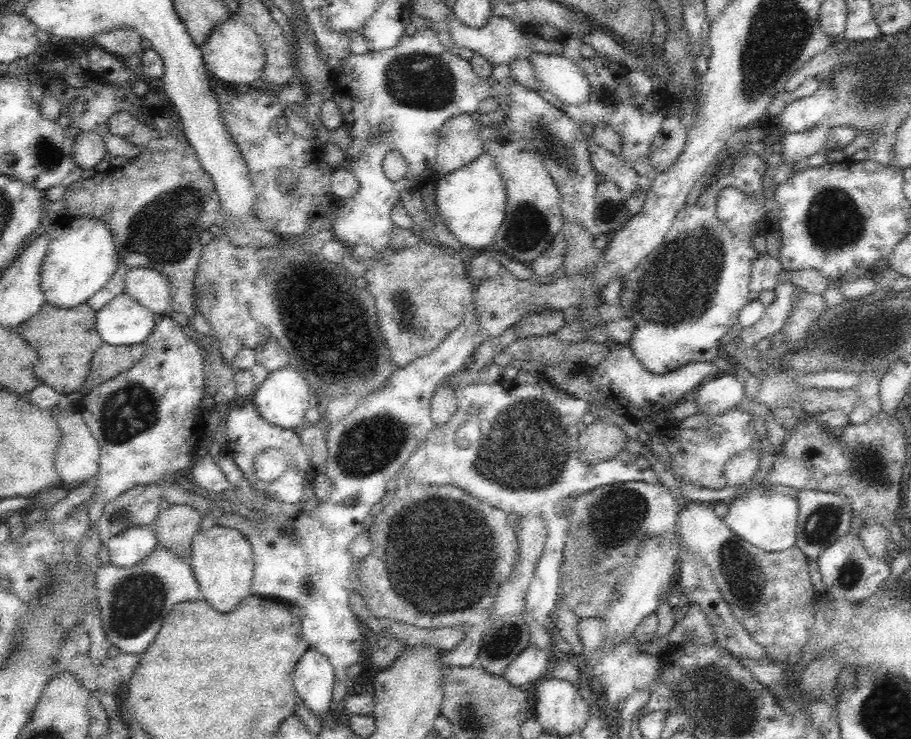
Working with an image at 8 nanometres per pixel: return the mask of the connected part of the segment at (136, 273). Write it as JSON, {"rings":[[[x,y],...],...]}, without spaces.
{"rings":[[[132,268],[126,274],[124,290],[152,313],[170,313],[172,288],[164,274],[150,268]]]}

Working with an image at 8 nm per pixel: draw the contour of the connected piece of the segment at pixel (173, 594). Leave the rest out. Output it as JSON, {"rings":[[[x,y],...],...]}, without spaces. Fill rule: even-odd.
{"rings":[[[157,545],[157,547],[144,560],[131,567],[118,567],[112,563],[101,565],[96,570],[97,606],[101,616],[102,626],[106,631],[106,638],[112,645],[117,646],[121,653],[141,655],[152,644],[165,616],[178,603],[189,600],[202,599],[198,579],[189,562],[178,554]]]}

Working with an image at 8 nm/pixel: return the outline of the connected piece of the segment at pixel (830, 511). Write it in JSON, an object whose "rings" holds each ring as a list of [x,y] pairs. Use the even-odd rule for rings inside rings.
{"rings":[[[805,489],[798,493],[799,508],[796,526],[796,548],[799,548],[809,560],[817,560],[824,548],[834,544],[848,533],[852,522],[851,502],[845,496],[816,489]]]}

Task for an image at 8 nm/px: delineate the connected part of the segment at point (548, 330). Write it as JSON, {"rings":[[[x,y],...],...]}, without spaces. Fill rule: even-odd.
{"rings":[[[544,307],[524,313],[513,327],[518,337],[544,337],[547,334],[555,334],[565,323],[561,310]]]}

